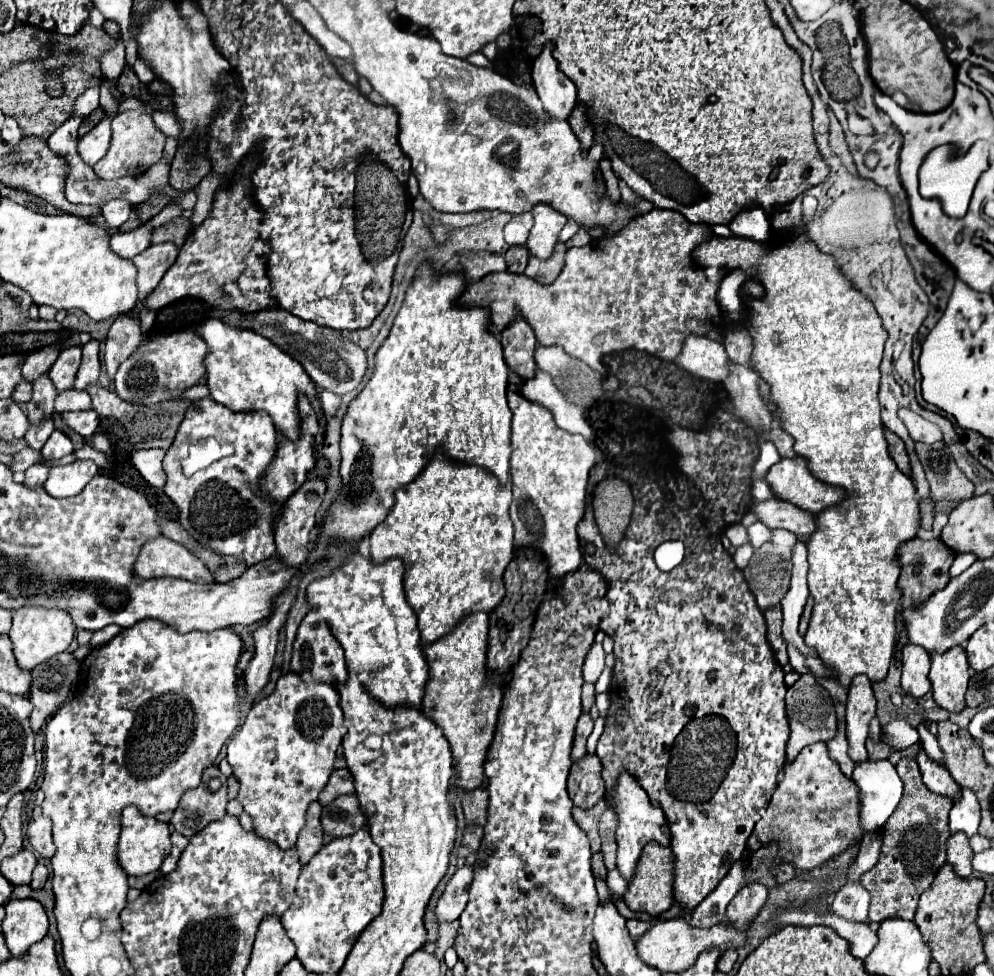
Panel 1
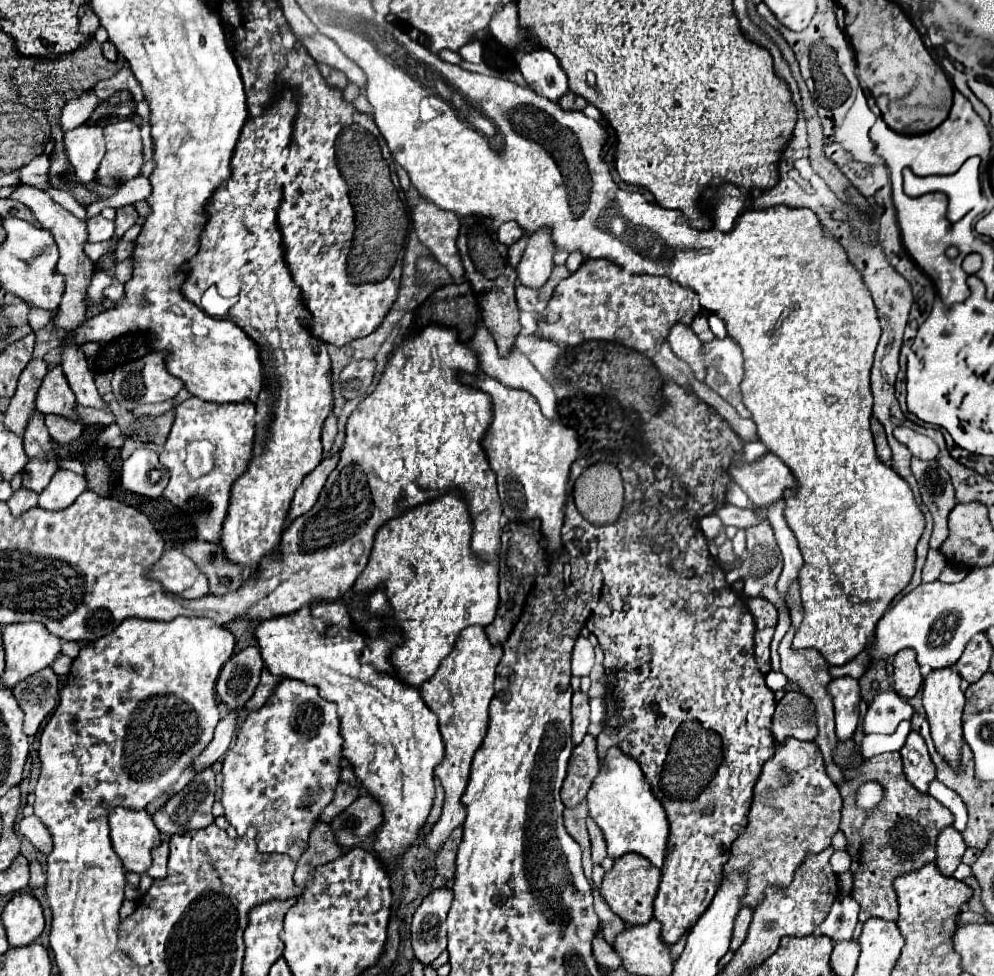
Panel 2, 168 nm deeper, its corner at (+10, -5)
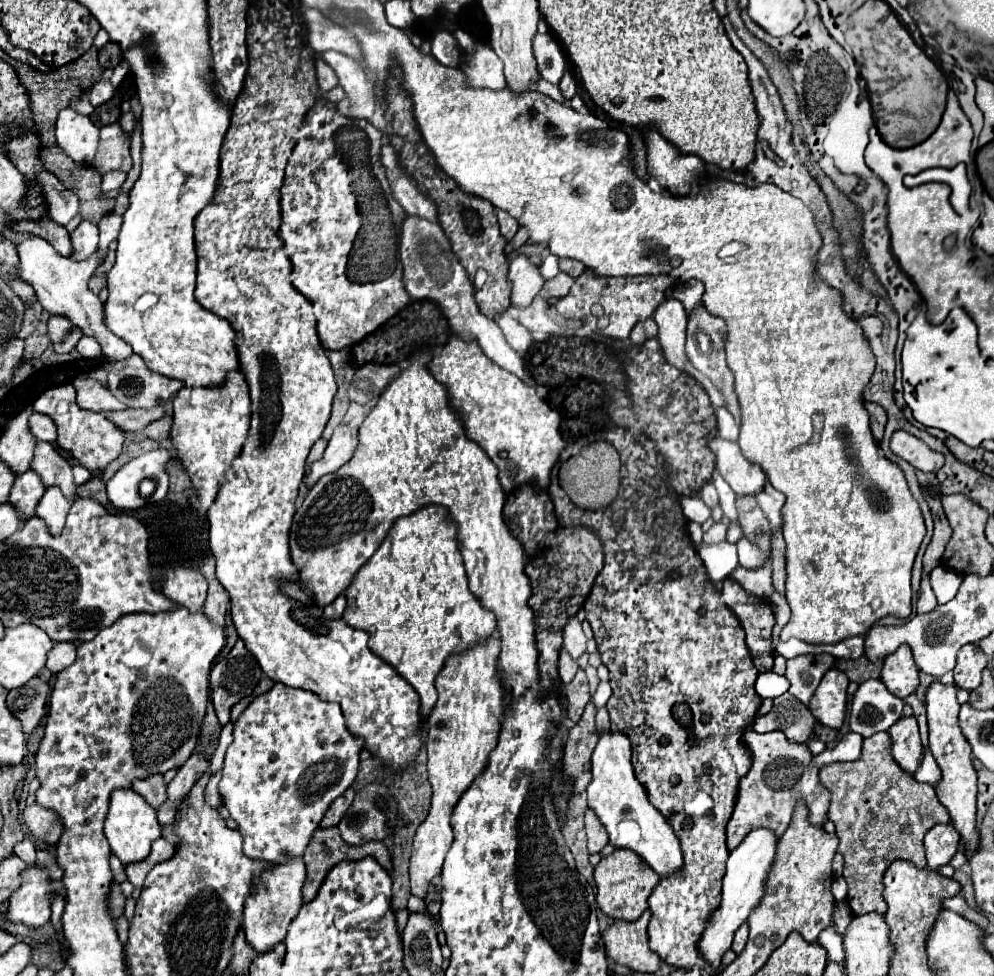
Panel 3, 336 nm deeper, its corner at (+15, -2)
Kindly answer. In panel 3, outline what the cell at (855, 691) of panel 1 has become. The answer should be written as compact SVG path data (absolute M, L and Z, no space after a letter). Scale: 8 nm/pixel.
M831 668L823 676L809 704L809 710L819 724L833 730L841 728L847 704L847 684L849 684L847 676L837 668Z

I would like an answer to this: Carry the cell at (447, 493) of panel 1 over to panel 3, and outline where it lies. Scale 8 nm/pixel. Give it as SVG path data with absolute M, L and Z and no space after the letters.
M427 506L413 516L399 518L395 526L389 530L387 538L379 546L379 550L371 556L371 560L357 572L351 586L345 590L347 608L343 612L343 620L351 628L361 628L369 634L371 650L391 664L419 694L419 712L423 722L431 714L437 702L435 676L445 666L445 660L451 654L463 652L473 644L487 640L495 630L495 616L481 608L481 602L471 594L467 586L467 574L463 568L463 560L457 546L455 524L449 520L447 512L437 506Z

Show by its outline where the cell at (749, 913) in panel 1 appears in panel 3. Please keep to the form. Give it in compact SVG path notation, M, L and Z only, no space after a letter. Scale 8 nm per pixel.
M743 924L743 926L737 930L737 934L735 934L735 940L733 940L733 946L731 946L735 954L741 954L741 950L745 950L747 936L749 936L749 926L747 926L747 924Z

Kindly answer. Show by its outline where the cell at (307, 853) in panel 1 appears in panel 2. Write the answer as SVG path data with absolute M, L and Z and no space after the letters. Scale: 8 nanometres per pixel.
M316 821L314 829L310 831L310 841L308 841L308 849L306 853L302 853L300 861L296 863L296 871L294 871L294 883L296 887L304 887L308 881L308 873L312 869L316 869L318 865L324 865L328 861L334 861L336 857L340 857L342 851L336 843L336 839L332 839L332 829L330 825Z

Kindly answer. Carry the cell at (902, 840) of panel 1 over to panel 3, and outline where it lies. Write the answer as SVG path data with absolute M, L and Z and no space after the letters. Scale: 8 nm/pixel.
M887 732L865 738L859 760L829 764L819 772L819 778L831 792L829 820L835 824L835 834L839 836L837 852L845 858L843 878L849 886L847 902L857 916L865 912L885 914L883 874L889 864L901 858L917 868L925 868L923 836L935 824L949 824L951 818L937 800L935 788L917 782L893 760Z

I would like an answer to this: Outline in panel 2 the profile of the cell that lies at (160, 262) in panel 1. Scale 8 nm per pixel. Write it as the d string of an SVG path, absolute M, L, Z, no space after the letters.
M132 257L116 263L116 277L118 277L122 283L126 283L126 281L132 277L132 271L134 271L134 259L132 259Z

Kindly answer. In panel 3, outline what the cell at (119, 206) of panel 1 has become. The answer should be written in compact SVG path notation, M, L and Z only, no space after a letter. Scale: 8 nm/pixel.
M81 222L73 232L71 232L71 246L73 254L69 258L75 258L77 262L87 260L91 254L97 252L97 242L99 242L99 228L91 222Z

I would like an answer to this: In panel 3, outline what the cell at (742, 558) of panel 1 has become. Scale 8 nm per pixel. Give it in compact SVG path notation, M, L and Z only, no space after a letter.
M715 522L707 532L703 532L703 540L707 544L717 544L717 542L725 540L725 532L727 532L727 526L723 522Z

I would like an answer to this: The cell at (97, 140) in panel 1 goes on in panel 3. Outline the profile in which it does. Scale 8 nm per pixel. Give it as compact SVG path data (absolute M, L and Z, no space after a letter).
M63 108L55 122L57 144L79 164L91 164L99 144L99 128L89 116L79 114L73 108Z

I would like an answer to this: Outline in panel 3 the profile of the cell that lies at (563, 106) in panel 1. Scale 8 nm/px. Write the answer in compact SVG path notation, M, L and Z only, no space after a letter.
M551 32L545 34L535 34L533 38L533 52L537 58L537 68L543 76L543 80L557 84L565 72L565 52L555 40Z

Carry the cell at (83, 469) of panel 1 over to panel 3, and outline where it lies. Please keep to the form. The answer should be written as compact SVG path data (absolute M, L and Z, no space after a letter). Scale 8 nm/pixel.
M47 488L41 502L37 504L37 516L45 520L49 532L53 536L61 534L61 530L65 528L65 518L69 514L71 502L61 494L61 490L55 488Z

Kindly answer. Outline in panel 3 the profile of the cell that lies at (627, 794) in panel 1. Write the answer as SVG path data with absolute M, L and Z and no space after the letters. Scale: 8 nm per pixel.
M617 732L601 734L591 762L593 780L587 786L589 808L595 810L597 818L609 832L609 842L615 848L632 850L639 854L661 878L681 870L683 854L677 836L669 822L661 816L661 812L649 802L643 784L633 774L629 738Z

